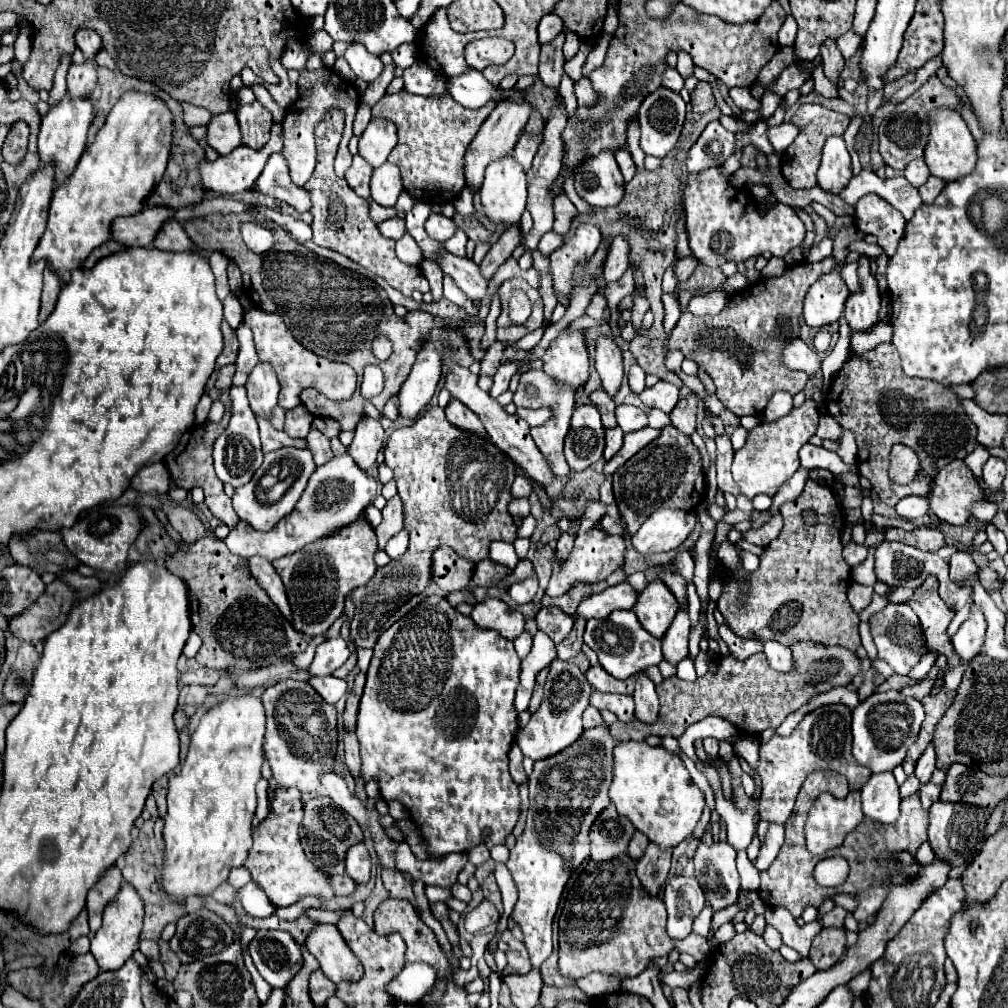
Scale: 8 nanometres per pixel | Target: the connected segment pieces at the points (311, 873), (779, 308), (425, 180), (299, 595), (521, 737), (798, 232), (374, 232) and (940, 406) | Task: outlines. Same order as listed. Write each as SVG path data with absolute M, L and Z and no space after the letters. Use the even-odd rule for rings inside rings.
M282 788L268 790L268 806L272 806L270 814L256 826L254 830L254 846L246 858L246 868L252 874L252 880L262 886L266 896L274 906L290 906L296 904L304 896L318 896L330 900L334 890L330 886L330 876L316 868L304 854L298 828L302 822L302 800L298 788Z
M832 256L822 262L816 262L816 264L802 262L802 264L790 266L780 278L762 278L748 290L734 294L730 298L728 306L716 316L698 318L698 316L692 316L690 312L682 312L676 328L672 330L672 336L668 338L666 352L672 348L680 348L686 358L702 364L706 368L706 372L710 374L710 378L714 380L718 400L728 410L732 410L736 416L756 416L766 408L766 404L774 392L784 390L790 394L798 394L806 386L808 374L782 368L782 362L778 360L778 352L782 352L782 344L786 344L786 340L798 336L798 330L800 330L798 322L800 322L802 304L804 304L804 296L806 296L808 288L816 282L816 278L820 274L830 272L834 268L836 268L836 262Z
M400 90L382 96L372 108L372 118L386 118L398 130L398 144L390 152L388 162L400 168L404 190L420 202L444 204L456 200L462 192L464 152L494 108L496 104L486 104L478 110L468 110L454 102L448 90L442 96L416 96Z
M360 514L358 520L354 520L346 528L340 528L338 532L308 544L294 554L274 560L272 566L286 586L286 594L294 612L294 628L298 632L304 632L306 636L324 634L344 612L344 600L348 592L352 588L368 584L368 580L374 576L376 550L376 534L364 514Z
M556 658L550 664L548 680L544 686L542 706L536 714L532 714L530 722L518 732L518 738L516 738L516 744L520 746L524 756L528 756L532 760L544 760L544 758L554 756L560 750L568 748L574 740L578 740L578 736L584 732L582 712L590 704L588 702L590 694L592 694L592 686L586 680L586 676L580 672L580 668L576 664Z
M712 166L688 176L684 188L684 210L690 248L694 256L710 268L718 268L728 260L744 262L762 252L784 258L806 236L804 222L790 206L776 202L772 210L758 210L756 202L742 200L742 192L730 184L730 176L724 174L722 166Z
M330 108L326 112L324 120L320 120L314 128L318 164L316 164L316 170L314 170L312 178L304 184L304 190L312 198L312 210L310 210L310 214L314 216L312 242L318 244L318 246L332 248L332 250L348 256L356 264L360 264L366 270L374 272L376 276L384 278L392 288L400 290L406 296L410 296L414 290L420 290L422 294L428 292L428 284L426 284L426 278L422 276L420 268L400 262L394 256L394 240L384 238L378 232L378 226L370 220L368 200L358 198L352 192L352 188L348 186L348 182L334 174L334 158L336 158L336 150L338 150L338 144L340 144L342 130L344 130L344 112L340 108Z
M880 344L874 350L868 352L850 352L848 360L840 366L836 372L830 390L826 394L826 412L846 430L850 430L856 438L858 444L858 472L860 476L868 478L872 482L872 488L876 490L878 498L888 504L896 506L904 496L908 494L930 494L932 488L932 478L934 474L950 464L952 460L964 460L978 444L976 440L976 426L960 406L958 396L954 396L946 386L932 382L932 380L922 380L922 378L910 378L904 374L900 366L900 356L894 348L894 344ZM894 444L906 444L910 446L920 460L920 474L906 486L894 484L888 478L888 464L890 464L890 448Z

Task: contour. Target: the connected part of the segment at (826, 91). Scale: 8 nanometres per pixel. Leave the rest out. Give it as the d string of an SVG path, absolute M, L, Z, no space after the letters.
M822 64L818 65L812 75L814 90L826 98L840 98L838 88L831 83L823 72Z

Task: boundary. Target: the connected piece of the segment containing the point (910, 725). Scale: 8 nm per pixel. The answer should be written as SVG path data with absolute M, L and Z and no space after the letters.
M886 690L868 696L852 712L852 736L854 748L852 754L856 760L870 768L872 772L894 770L906 758L906 750L918 738L920 724L924 720L924 708L916 698L904 696L900 690Z

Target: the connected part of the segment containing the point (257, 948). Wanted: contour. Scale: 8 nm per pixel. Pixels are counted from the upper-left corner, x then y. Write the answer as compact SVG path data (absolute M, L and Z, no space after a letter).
M258 930L248 948L260 976L274 988L284 988L304 964L300 944L286 930Z

